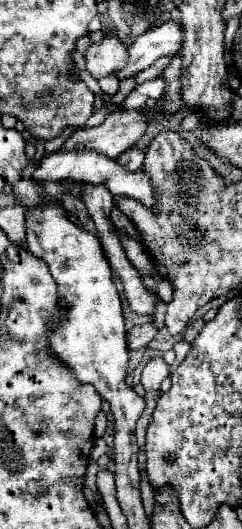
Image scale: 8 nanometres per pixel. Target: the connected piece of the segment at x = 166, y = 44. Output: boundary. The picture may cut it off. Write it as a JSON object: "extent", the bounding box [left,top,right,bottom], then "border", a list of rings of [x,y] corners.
{"extent":[116,21,184,79],"border":[[[166,21],[162,25],[150,27],[142,37],[128,45],[128,65],[116,73],[118,79],[136,75],[138,71],[150,67],[156,59],[180,53],[184,41],[184,27],[178,21]]]}

